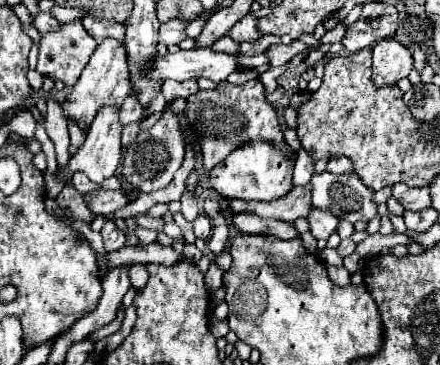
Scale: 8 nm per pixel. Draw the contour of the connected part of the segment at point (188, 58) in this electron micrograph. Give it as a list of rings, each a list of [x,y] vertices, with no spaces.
[[[194,48],[194,50],[180,50],[168,56],[154,58],[154,70],[150,74],[152,80],[188,80],[196,76],[210,78],[212,82],[222,82],[238,68],[240,54],[226,54],[214,52],[212,48]]]

